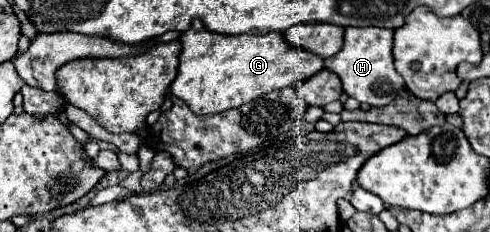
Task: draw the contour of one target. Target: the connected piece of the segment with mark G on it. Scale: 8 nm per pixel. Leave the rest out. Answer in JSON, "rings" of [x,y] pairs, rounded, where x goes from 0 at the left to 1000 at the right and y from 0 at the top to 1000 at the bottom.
{"rings":[[[394,86],[394,112],[373,138],[365,172],[373,216],[365,233],[365,302],[349,362],[349,405],[369,422],[402,500],[488,466],[533,405],[602,371],[659,302],[659,259],[594,198],[569,138],[537,155],[451,155],[422,129],[410,86]]]}

